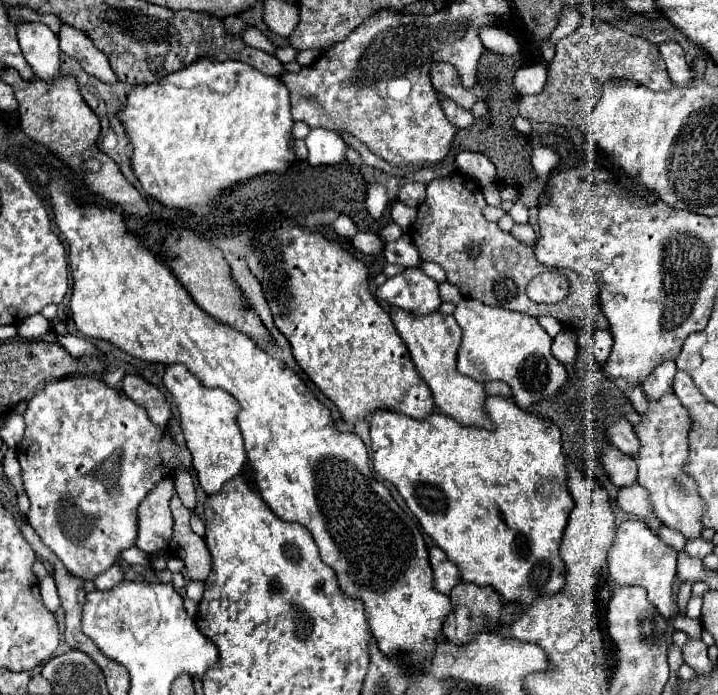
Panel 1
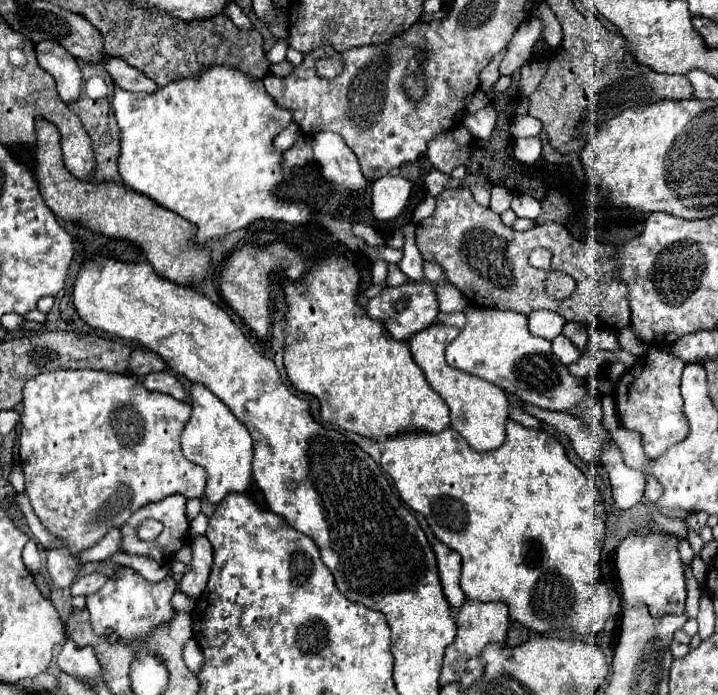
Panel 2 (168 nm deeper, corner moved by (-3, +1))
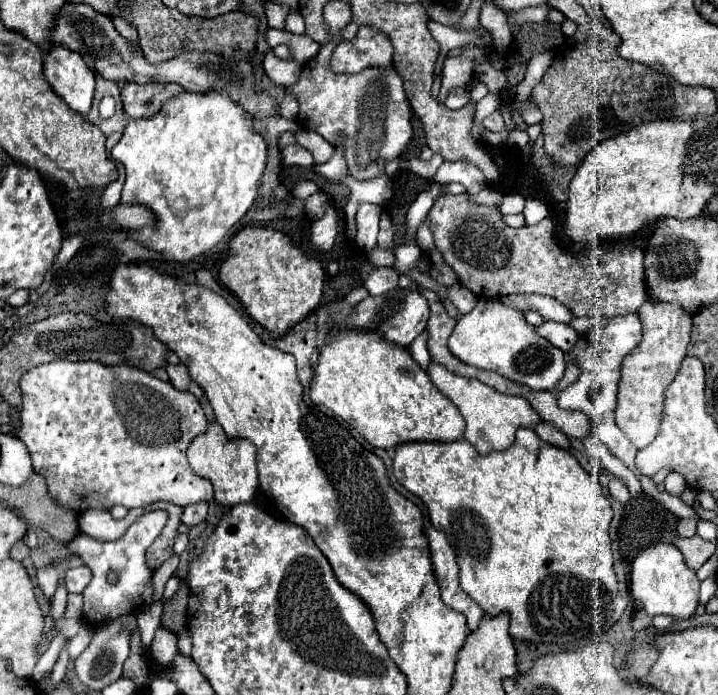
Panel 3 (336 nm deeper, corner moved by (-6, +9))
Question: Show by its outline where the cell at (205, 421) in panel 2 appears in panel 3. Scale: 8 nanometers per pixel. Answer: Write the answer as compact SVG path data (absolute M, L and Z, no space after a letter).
M209 421L207 431L197 435L195 439L191 439L189 449L187 449L187 459L189 459L191 469L197 475L207 477L213 483L215 501L219 505L233 507L239 503L247 503L255 497L255 491L259 487L259 479L257 479L255 445L251 445L251 441L229 439L227 433L215 421Z

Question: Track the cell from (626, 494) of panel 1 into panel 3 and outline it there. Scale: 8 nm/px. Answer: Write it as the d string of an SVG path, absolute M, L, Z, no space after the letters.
M617 315L613 319L603 319L589 335L581 337L579 343L573 347L569 357L579 365L581 375L575 383L571 383L567 389L559 393L559 405L563 409L581 411L587 415L591 425L591 433L597 435L597 439L607 445L611 455L615 455L619 461L627 465L637 477L641 473L635 467L635 455L637 447L625 437L625 433L615 423L615 399L617 399L617 383L621 377L621 363L623 359L641 343L641 321L637 315Z

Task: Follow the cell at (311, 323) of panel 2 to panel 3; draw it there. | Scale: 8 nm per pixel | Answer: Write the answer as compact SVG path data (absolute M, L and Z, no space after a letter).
M329 325L329 343L319 347L317 365L313 367L309 397L315 405L325 405L335 415L355 427L373 447L389 449L407 441L453 441L463 437L463 417L459 409L433 385L427 371L411 357L409 349L403 349L377 331L363 329L335 329Z

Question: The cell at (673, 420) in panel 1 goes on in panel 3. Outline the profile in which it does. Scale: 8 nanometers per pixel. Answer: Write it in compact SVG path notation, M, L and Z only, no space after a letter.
M645 301L639 309L639 319L643 323L643 339L639 347L621 365L615 419L621 431L633 441L633 445L637 449L643 449L659 433L663 421L665 391L673 383L681 361L687 355L687 345L691 337L691 317L683 315L683 309L679 305Z

